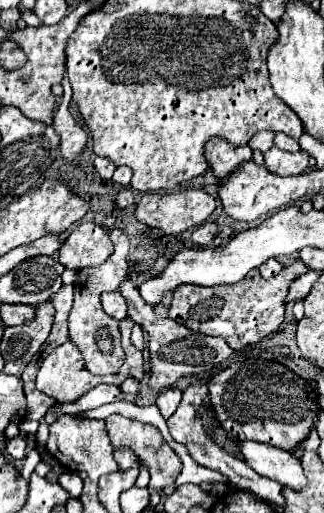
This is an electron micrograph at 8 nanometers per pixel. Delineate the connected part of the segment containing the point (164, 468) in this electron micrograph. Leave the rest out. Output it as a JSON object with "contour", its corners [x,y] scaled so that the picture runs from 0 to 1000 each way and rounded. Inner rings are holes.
{"contour":[[[346,807],[333,819],[327,819],[327,838],[333,838],[333,850],[340,850],[340,862],[346,862],[346,873],[352,877],[370,877],[370,873],[395,873],[414,881],[414,889],[444,901],[463,916],[463,951],[475,955],[500,955],[525,943],[537,943],[543,928],[556,924],[562,916],[562,901],[549,893],[549,885],[512,865],[512,858],[500,854],[494,838],[475,834],[469,827],[444,827],[432,819],[414,819],[414,815],[389,815],[389,811],[370,811],[370,807]]]}

